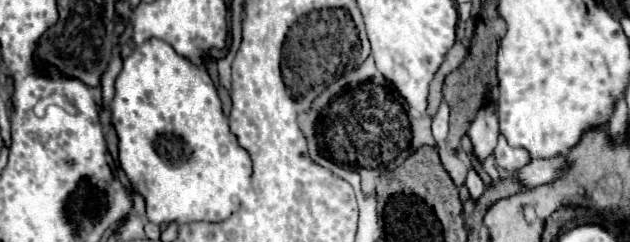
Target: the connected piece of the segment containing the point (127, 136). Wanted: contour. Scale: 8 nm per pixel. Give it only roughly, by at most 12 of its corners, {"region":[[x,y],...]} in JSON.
{"region":[[124,60],[118,160],[154,224],[222,222],[252,160],[206,68]]}

